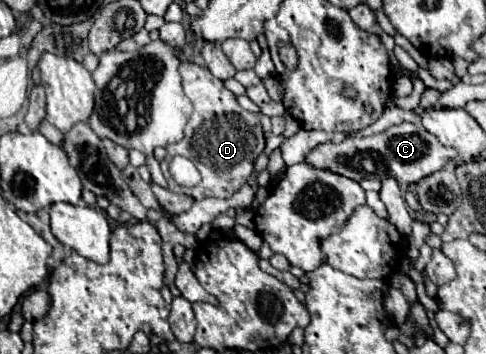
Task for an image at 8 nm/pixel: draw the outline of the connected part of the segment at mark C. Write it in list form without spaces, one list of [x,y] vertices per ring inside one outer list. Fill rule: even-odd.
[[[402,122],[398,126],[388,128],[382,134],[374,134],[368,138],[346,138],[340,144],[320,144],[306,156],[306,162],[316,168],[328,168],[352,180],[360,180],[360,178],[384,180],[392,176],[400,184],[416,184],[424,176],[444,168],[456,154],[458,152],[454,152],[454,148],[446,148],[438,144],[438,138],[426,132],[426,128],[410,122]]]

